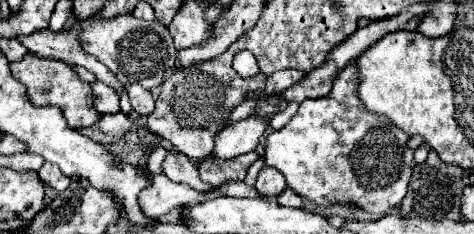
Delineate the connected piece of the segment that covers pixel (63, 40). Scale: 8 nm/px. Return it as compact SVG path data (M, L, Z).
M75 26L71 32L33 32L29 36L17 38L17 40L21 44L25 44L29 52L33 52L41 58L55 58L55 60L63 60L67 64L83 66L89 72L93 72L97 76L97 80L105 82L113 90L119 92L123 88L123 84L117 84L117 78L113 76L113 72L109 72L109 68L105 68L103 64L97 64L97 60L93 60L93 56L85 56L85 52L81 52L81 46L77 44Z

